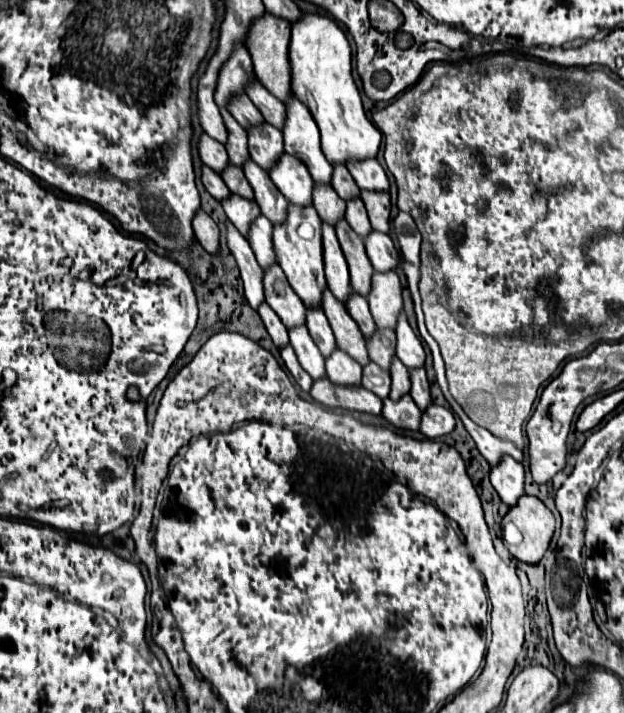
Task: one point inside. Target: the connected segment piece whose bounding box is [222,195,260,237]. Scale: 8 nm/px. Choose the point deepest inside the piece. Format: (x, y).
(241, 212)

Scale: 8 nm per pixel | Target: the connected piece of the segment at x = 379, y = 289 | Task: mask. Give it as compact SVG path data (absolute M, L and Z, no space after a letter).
M394 271L374 273L372 291L366 297L370 303L370 311L380 329L396 329L398 317L404 311L402 303L402 285Z

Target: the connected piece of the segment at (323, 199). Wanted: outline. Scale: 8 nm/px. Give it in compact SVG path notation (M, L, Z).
M314 187L314 209L318 211L320 219L328 225L336 225L344 219L346 213L346 201L338 197L338 193L332 187Z

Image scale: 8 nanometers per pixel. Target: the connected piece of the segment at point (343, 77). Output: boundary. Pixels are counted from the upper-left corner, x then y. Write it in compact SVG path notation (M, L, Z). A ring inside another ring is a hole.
M302 15L302 19L292 25L290 63L292 91L308 107L320 129L324 157L332 165L374 159L382 133L364 113L362 97L352 77L352 49L344 31L330 17Z

